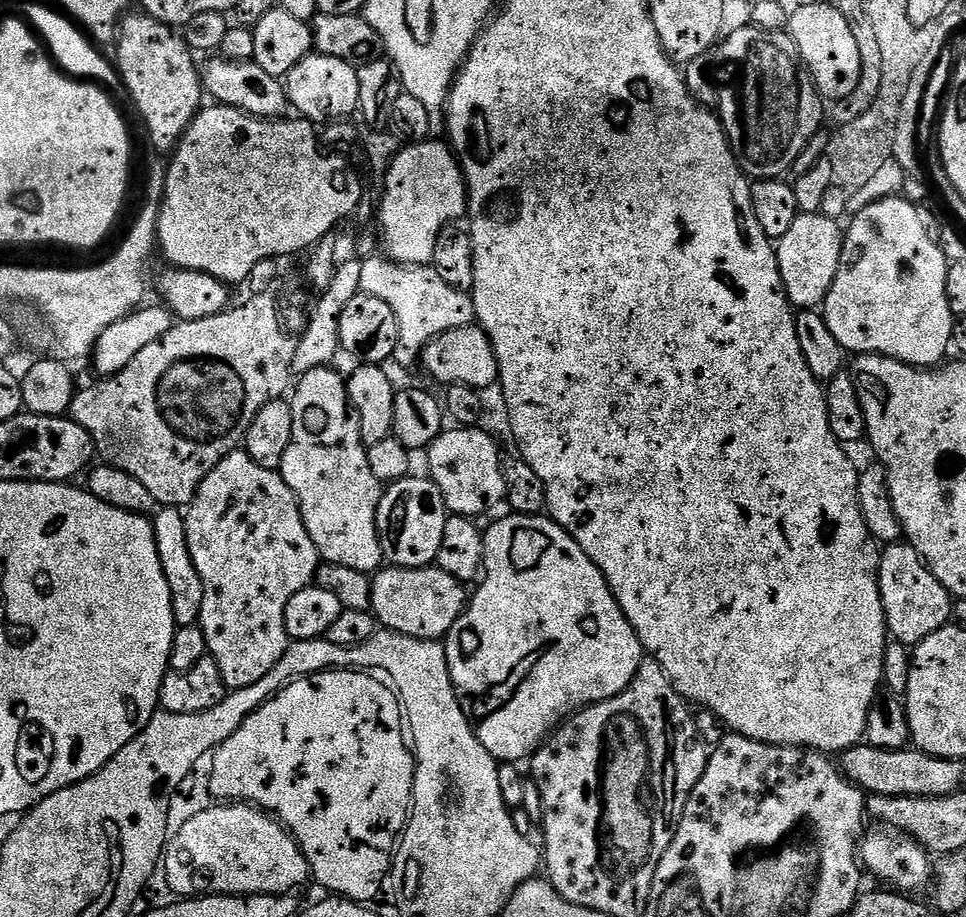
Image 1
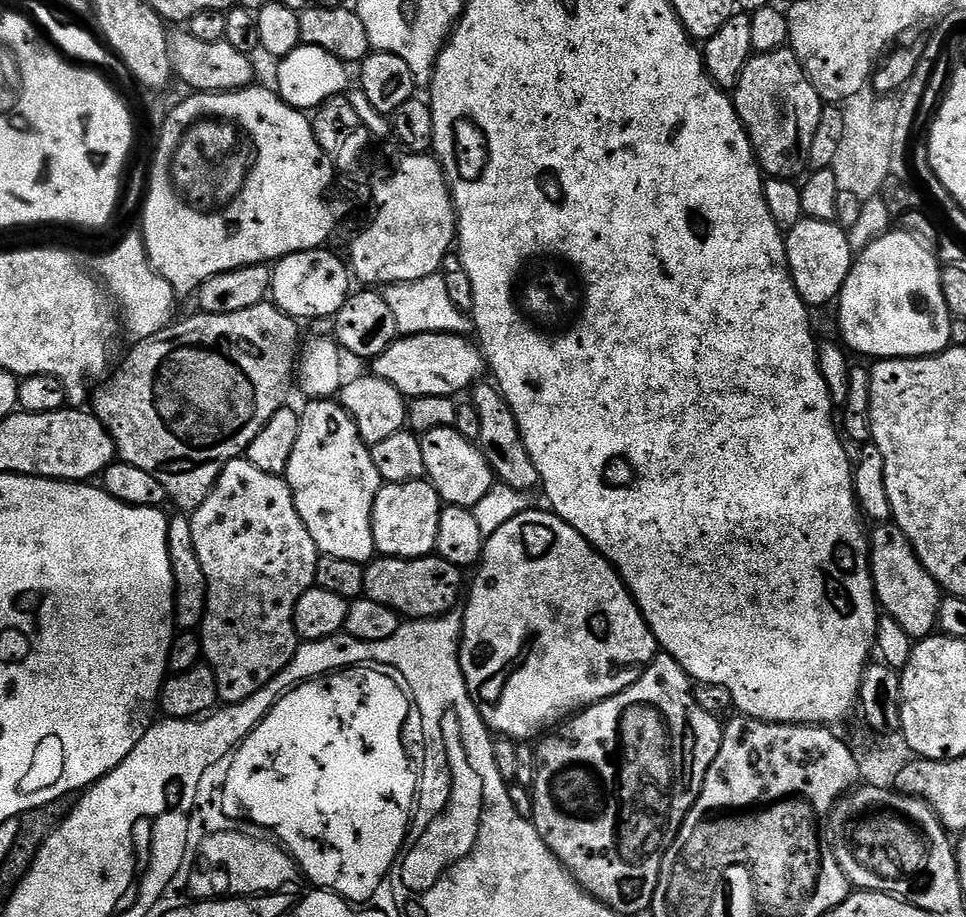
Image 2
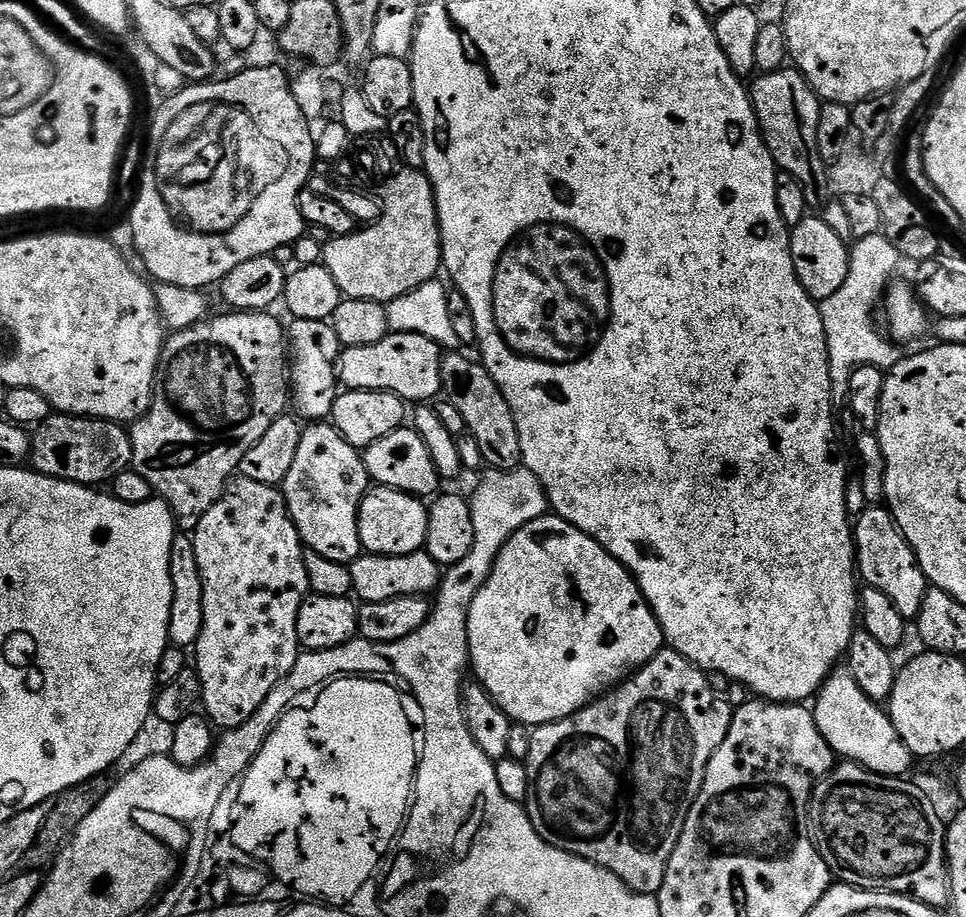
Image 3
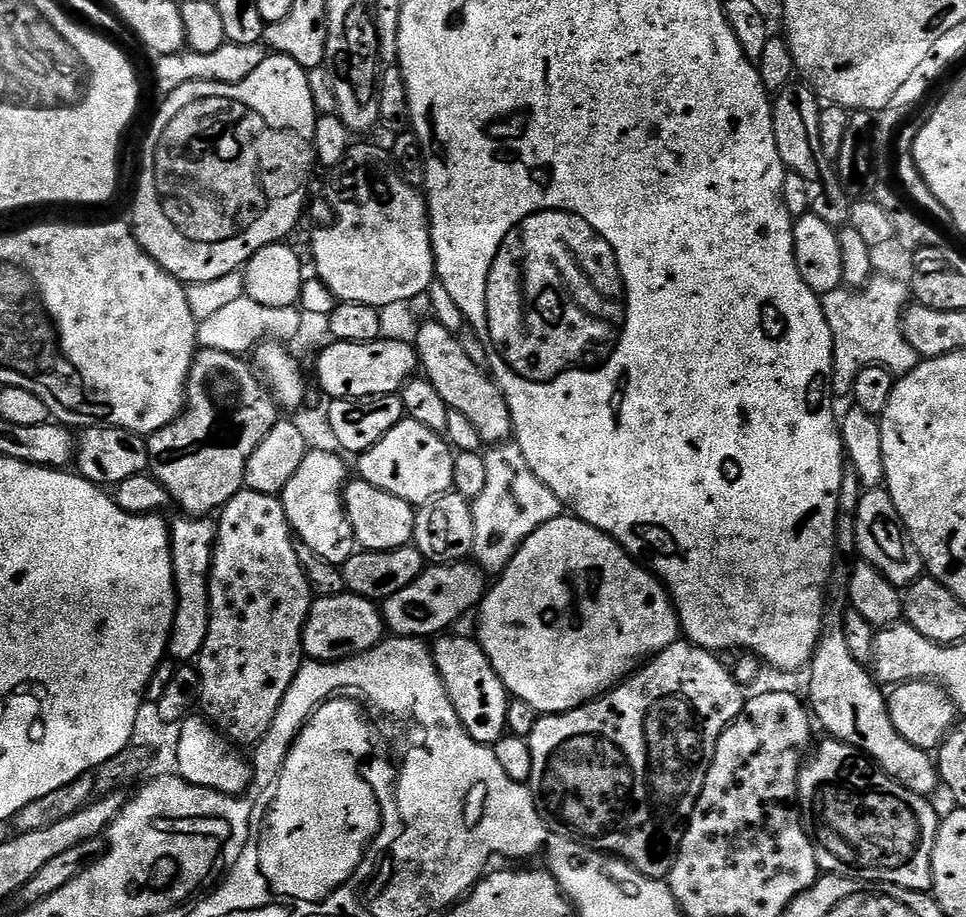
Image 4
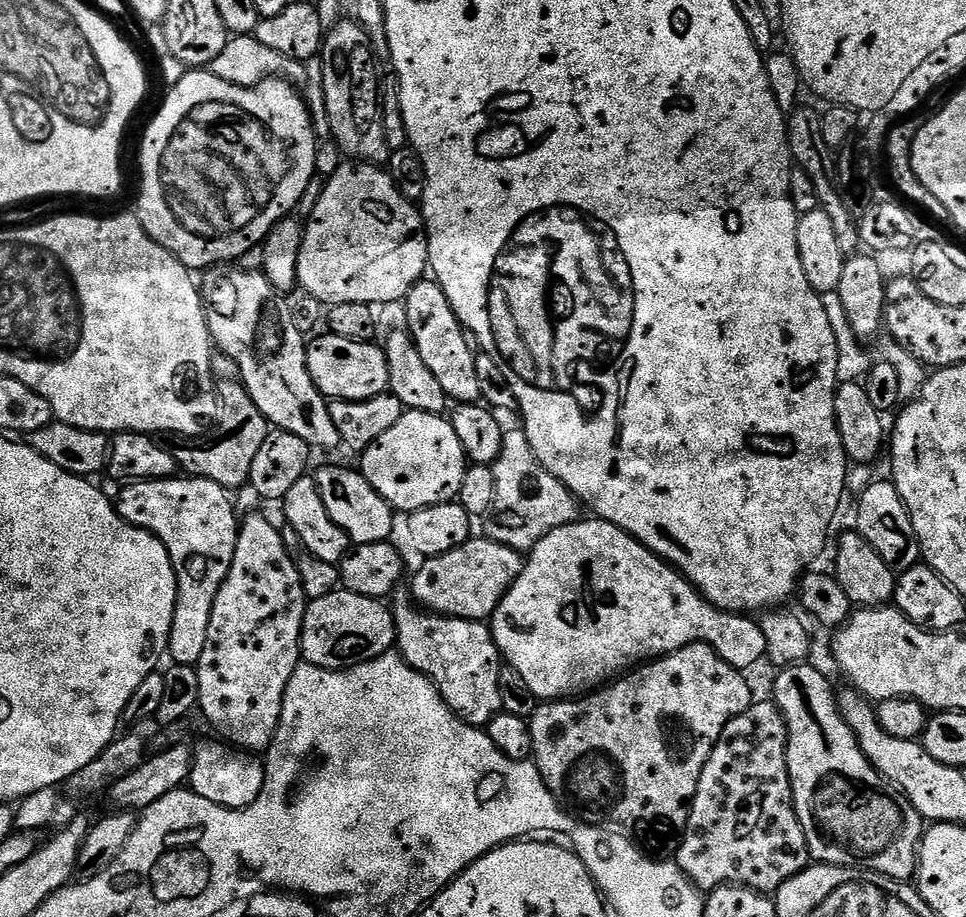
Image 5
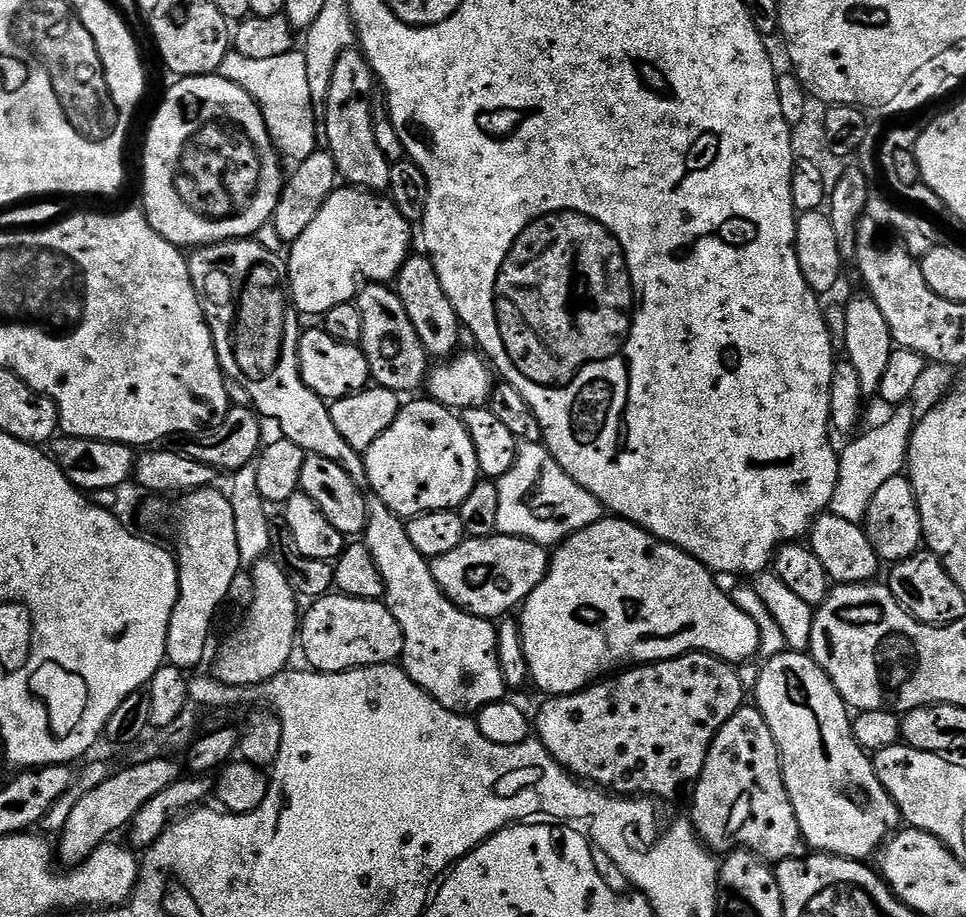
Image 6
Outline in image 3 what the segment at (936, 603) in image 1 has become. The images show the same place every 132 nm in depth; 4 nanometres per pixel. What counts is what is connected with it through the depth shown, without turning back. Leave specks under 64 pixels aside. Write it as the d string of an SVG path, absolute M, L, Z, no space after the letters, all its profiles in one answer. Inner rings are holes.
M868 506L865 509L865 512L854 520L859 575L867 587L882 590L882 594L886 594L886 598L890 598L890 602L898 606L898 614L902 614L905 621L915 621L920 615L930 587L928 577L924 575L916 551L902 534L887 507Z

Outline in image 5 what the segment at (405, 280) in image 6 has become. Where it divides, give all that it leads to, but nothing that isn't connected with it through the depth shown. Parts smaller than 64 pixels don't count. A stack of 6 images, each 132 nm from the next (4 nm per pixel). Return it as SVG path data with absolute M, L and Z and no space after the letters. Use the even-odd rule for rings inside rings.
M435 278L419 280L402 301L406 331L412 337L414 346L422 362L434 374L434 379L446 390L449 401L456 404L474 404L480 400L478 373L476 370L477 353L470 343L469 333L450 306L450 298L442 290Z

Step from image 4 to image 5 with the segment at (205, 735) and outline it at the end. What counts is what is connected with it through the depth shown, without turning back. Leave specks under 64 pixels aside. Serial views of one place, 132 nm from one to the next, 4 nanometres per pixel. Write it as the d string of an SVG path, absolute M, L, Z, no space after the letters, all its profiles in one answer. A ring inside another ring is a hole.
M213 740L193 749L189 787L191 791L223 808L243 809L254 803L265 785L265 766L261 757Z

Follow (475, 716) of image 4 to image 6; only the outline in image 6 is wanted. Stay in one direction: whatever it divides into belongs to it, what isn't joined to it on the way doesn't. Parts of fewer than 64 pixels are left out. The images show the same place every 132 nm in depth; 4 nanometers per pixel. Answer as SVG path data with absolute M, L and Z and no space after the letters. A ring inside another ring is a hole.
M375 494L366 495L366 510L368 521L362 533L362 542L370 550L374 562L378 566L378 574L382 574L384 595L382 602L394 614L394 622L402 630L404 639L404 655L402 667L406 675L426 694L430 694L446 710L457 712L459 716L475 717L484 707L491 703L503 701L506 696L504 675L498 662L496 649L497 625L490 620L484 620L469 612L464 612L434 582L434 574L429 557L418 554L414 542L410 542L408 525L394 510L382 502Z

